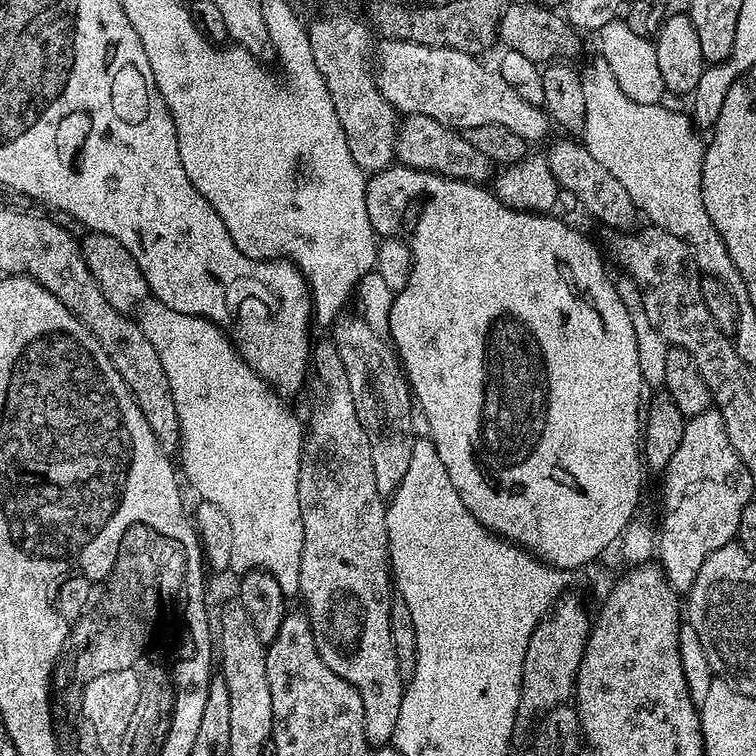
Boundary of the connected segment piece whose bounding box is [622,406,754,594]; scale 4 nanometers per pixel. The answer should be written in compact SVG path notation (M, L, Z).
M714 406L702 414L691 417L682 430L682 443L674 450L674 458L665 466L664 513L660 516L660 533L656 540L644 524L633 522L624 529L622 545L629 565L635 566L651 561L656 548L655 559L664 569L664 577L676 589L686 594L692 589L702 562L714 550L736 540L738 522L742 510L753 500L754 482L742 466L742 458L730 446L730 434L726 434L726 422Z

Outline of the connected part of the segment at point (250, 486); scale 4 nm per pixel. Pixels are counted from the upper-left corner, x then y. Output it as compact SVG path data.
M154 298L140 305L138 323L158 353L174 394L174 410L178 410L180 427L179 471L200 500L214 502L230 518L234 533L231 571L243 574L251 568L261 568L278 578L285 598L299 597L304 531L298 510L298 470L306 431L301 417L299 420L279 400L281 397L240 357L235 344L216 324L199 316L178 314L178 310L170 310Z

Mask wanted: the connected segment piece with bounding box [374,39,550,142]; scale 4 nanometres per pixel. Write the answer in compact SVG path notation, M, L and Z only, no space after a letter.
M381 39L374 52L374 75L376 85L390 102L397 113L408 116L425 116L434 118L442 122L445 128L455 128L457 130L467 130L474 126L506 126L518 134L526 142L532 140L544 140L548 136L550 129L550 117L539 104L525 102L514 89L510 82L500 76L499 71L487 68L484 64L479 64L477 57L471 52L454 50L453 48L433 48L430 44L419 44L409 40L386 40Z

